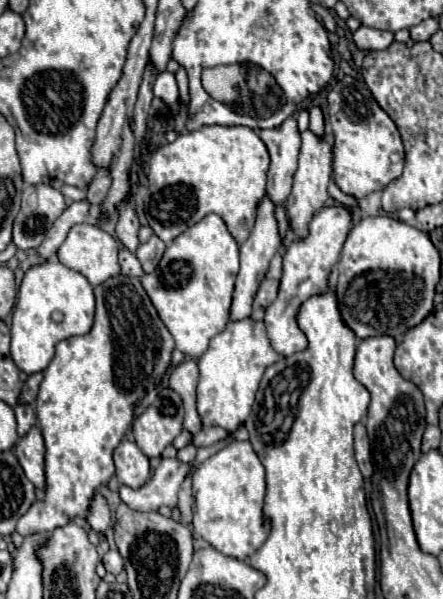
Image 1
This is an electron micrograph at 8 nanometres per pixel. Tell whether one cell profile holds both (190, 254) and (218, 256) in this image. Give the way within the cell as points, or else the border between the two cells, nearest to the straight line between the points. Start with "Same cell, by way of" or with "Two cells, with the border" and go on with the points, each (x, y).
Same cell, by way of (205, 251)

